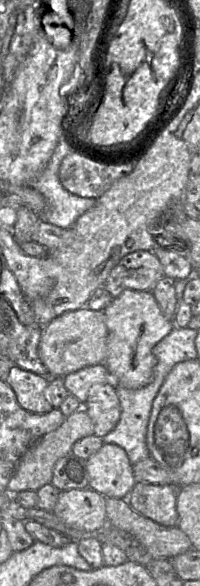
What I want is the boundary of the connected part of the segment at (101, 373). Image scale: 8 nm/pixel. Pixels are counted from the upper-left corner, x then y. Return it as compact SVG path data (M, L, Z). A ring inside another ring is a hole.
M104 364L78 370L62 377L69 395L76 397L82 405L86 402L90 388L110 381L110 374Z

